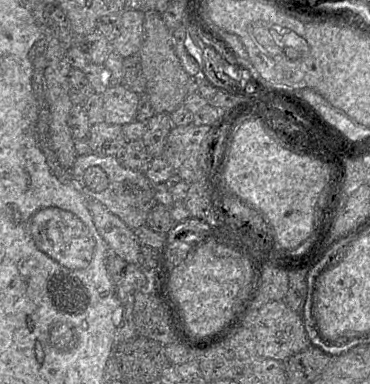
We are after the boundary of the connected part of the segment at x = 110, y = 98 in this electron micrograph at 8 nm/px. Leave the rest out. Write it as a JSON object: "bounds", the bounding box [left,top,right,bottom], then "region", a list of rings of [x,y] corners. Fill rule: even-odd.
{"bounds":[102,84,139,126],"region":[[[122,84],[108,88],[102,95],[104,122],[125,126],[136,120],[139,94]]]}

